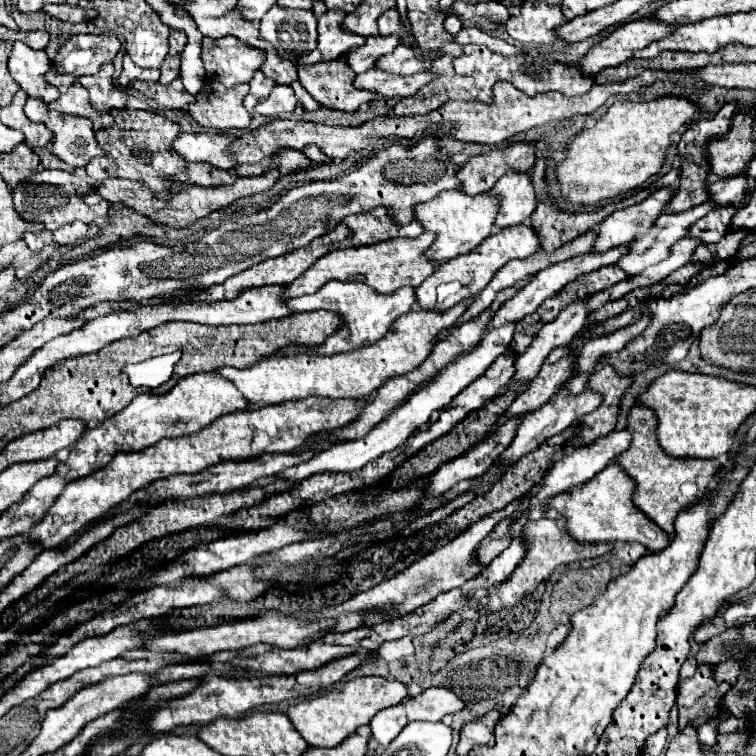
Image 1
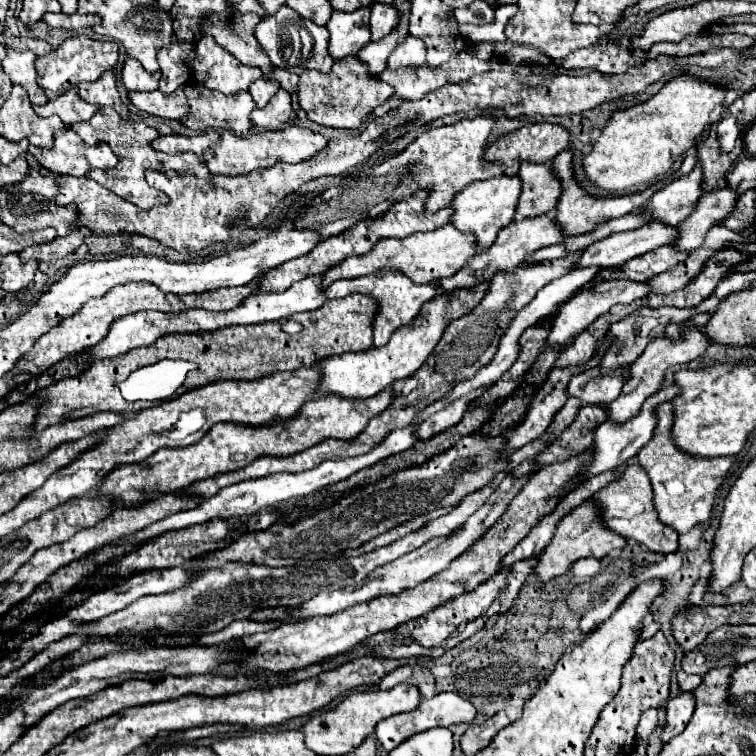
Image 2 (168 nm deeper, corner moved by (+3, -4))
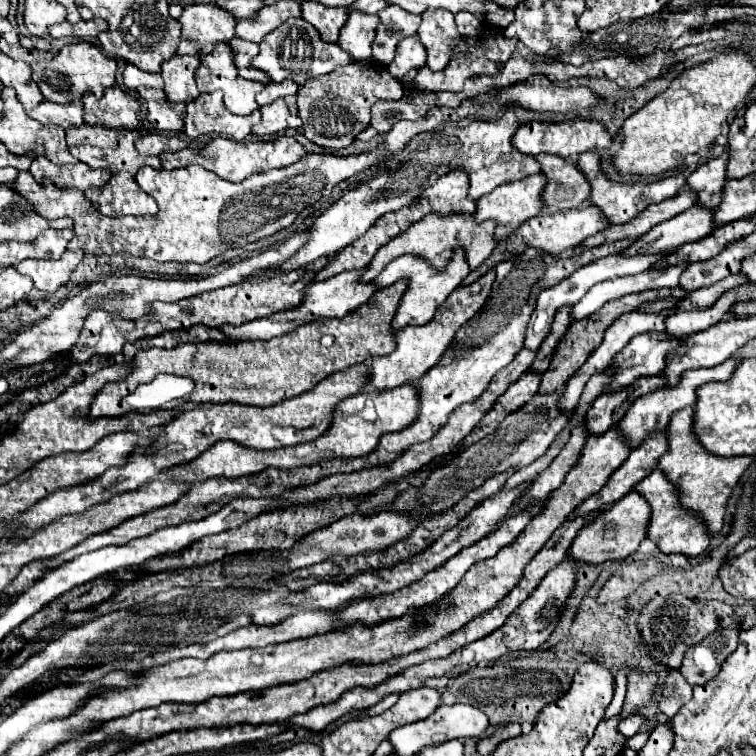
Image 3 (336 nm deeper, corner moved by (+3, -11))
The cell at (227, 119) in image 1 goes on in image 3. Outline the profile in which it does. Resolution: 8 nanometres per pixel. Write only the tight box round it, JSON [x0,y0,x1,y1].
[183,95,260,141]

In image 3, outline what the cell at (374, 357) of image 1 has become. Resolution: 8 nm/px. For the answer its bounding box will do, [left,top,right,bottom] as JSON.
[368,269,496,391]

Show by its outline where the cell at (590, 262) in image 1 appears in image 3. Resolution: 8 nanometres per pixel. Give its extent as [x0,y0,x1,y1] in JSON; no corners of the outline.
[622,205,714,255]

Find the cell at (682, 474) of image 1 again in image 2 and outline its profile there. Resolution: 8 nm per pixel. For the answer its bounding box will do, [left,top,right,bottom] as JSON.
[636,402,734,534]

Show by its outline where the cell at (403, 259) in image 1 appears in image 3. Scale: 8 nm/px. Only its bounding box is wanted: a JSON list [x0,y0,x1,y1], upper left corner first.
[362,215,496,281]

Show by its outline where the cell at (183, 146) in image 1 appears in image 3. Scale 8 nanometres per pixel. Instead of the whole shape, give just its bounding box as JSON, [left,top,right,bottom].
[134,133,162,155]

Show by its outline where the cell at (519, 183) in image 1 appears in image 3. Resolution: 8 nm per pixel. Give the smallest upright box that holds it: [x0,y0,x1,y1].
[538,155,590,209]

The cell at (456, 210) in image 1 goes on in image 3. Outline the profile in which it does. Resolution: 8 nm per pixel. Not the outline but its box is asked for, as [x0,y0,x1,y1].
[474,173,546,241]

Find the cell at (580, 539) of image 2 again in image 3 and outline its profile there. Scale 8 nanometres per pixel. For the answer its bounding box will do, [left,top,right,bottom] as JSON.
[568,491,650,563]

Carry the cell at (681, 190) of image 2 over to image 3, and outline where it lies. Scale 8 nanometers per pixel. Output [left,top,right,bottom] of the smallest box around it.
[686,157,726,207]

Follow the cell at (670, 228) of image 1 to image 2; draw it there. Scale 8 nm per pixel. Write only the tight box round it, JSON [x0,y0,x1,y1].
[672,188,738,252]

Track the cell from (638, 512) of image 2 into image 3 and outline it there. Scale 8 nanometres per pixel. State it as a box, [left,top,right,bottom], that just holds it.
[634,469,710,557]

